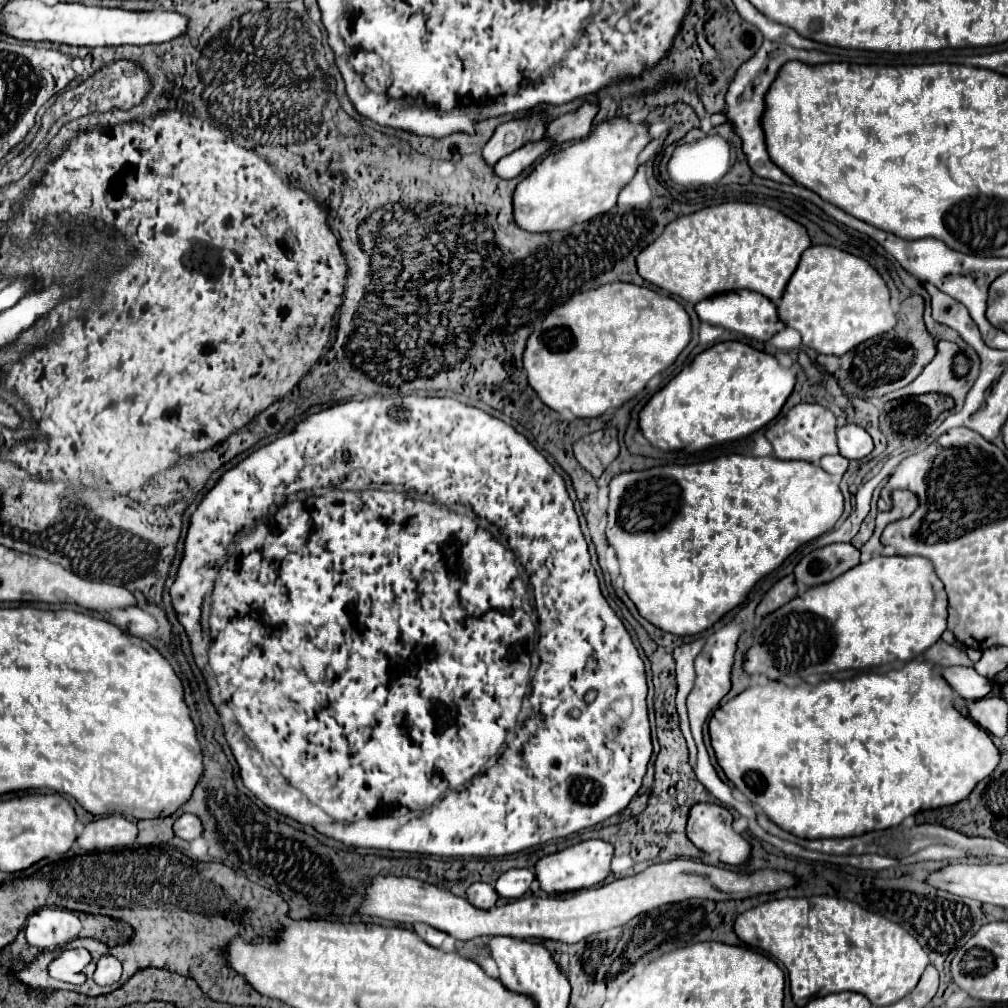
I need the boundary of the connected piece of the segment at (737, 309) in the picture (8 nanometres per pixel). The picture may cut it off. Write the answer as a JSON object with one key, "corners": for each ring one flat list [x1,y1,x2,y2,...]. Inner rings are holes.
{"corners":[[739,290,739,292,727,292,727,294,717,294,711,298,705,298,695,304,695,312,701,322,713,324,713,326,723,326,727,330,735,330,743,336,767,342,773,334,785,328,785,324,777,316,777,308,771,300,761,296,759,292,751,290]]}

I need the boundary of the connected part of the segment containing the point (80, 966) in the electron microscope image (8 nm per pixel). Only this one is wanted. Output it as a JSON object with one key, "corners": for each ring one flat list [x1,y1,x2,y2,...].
{"corners":[[73,948,63,950,51,964,49,972,53,978,71,982,71,984,83,984,87,980,85,966,91,962,91,954,85,948]]}

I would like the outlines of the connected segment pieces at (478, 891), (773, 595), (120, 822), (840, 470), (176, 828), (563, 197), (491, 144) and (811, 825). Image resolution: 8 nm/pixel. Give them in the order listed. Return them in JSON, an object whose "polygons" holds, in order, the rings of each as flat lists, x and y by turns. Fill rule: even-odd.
{"polygons":[[[475,882,467,888,467,900,481,910,489,910,495,906,499,894,495,892,495,888,491,884,483,884,483,882]],[[787,576,783,580,779,580,759,602,757,606,757,616,765,616,767,612,777,610,781,604,787,604,791,598,797,596,797,588,795,588,795,576]],[[107,816,85,824,77,836,77,846,83,850,105,850,113,846,131,846,137,836,137,826,123,816]],[[835,454,835,456,823,456,823,458,821,458,821,468,823,468,825,472,829,472,835,480,839,480,839,478,845,474,847,466,849,466,849,460,843,458,841,454]],[[181,814,173,824,173,832,183,840,193,840,201,836,201,822,193,814]],[[613,118,599,124,587,138,551,152,517,184,513,192,515,222,527,232,555,232,569,230,575,224,609,212,617,204,619,190,635,176,637,156,647,144,649,136,645,124]],[[531,114,525,120,511,120,501,124,491,140,483,146,481,158,485,164,495,166,503,156,519,150,529,142,539,142,545,132,545,116]],[[915,660,885,674,865,672,851,680,829,680,836,679,835,673,811,674,805,684,793,688,781,682,747,688,721,704,709,720,719,766,781,830,799,838,849,838,885,830,919,810,965,800,975,784,995,770,997,746,983,728,953,708,951,686,929,662]]]}

